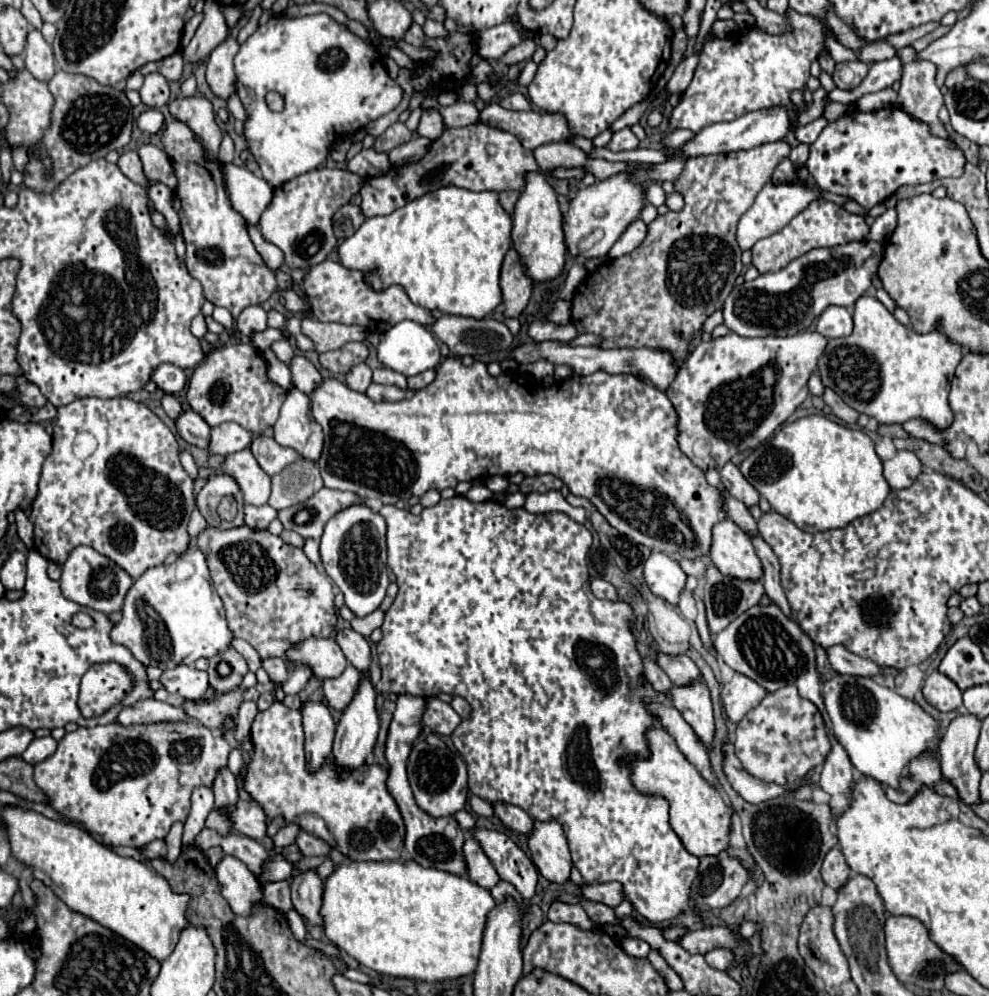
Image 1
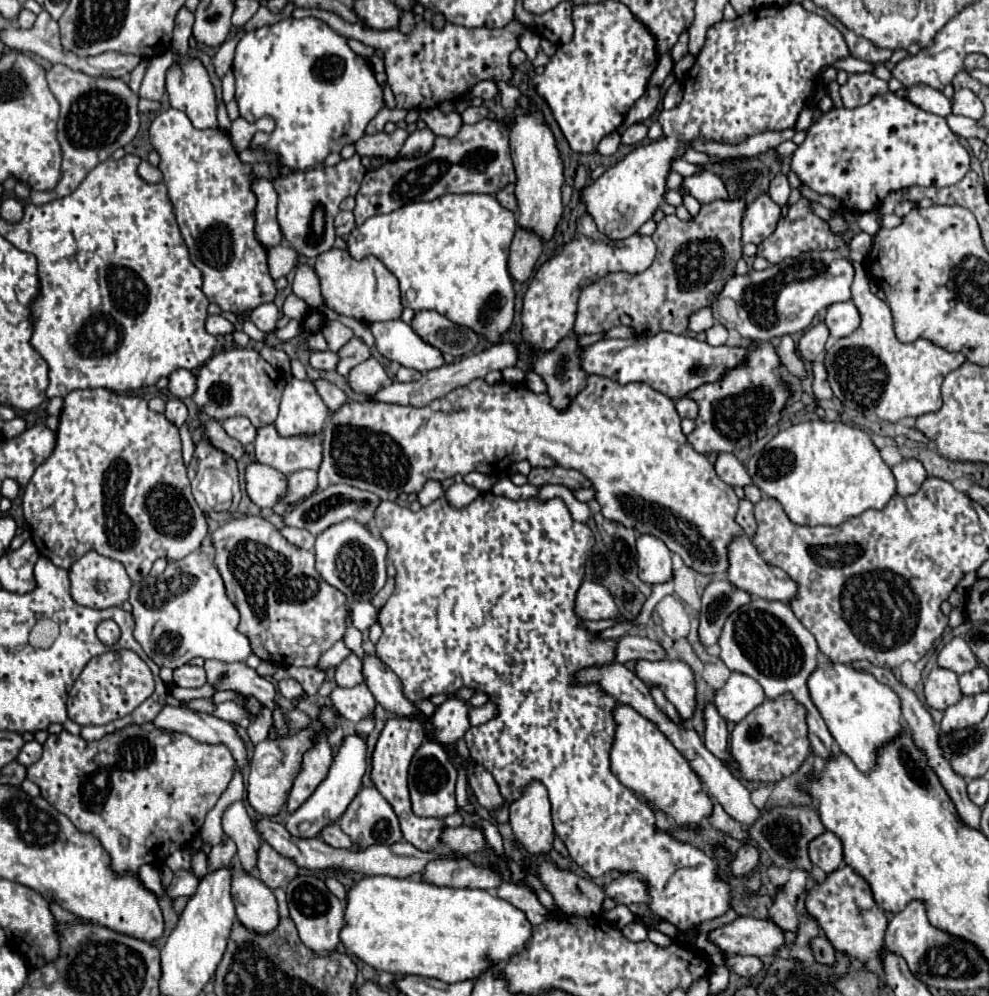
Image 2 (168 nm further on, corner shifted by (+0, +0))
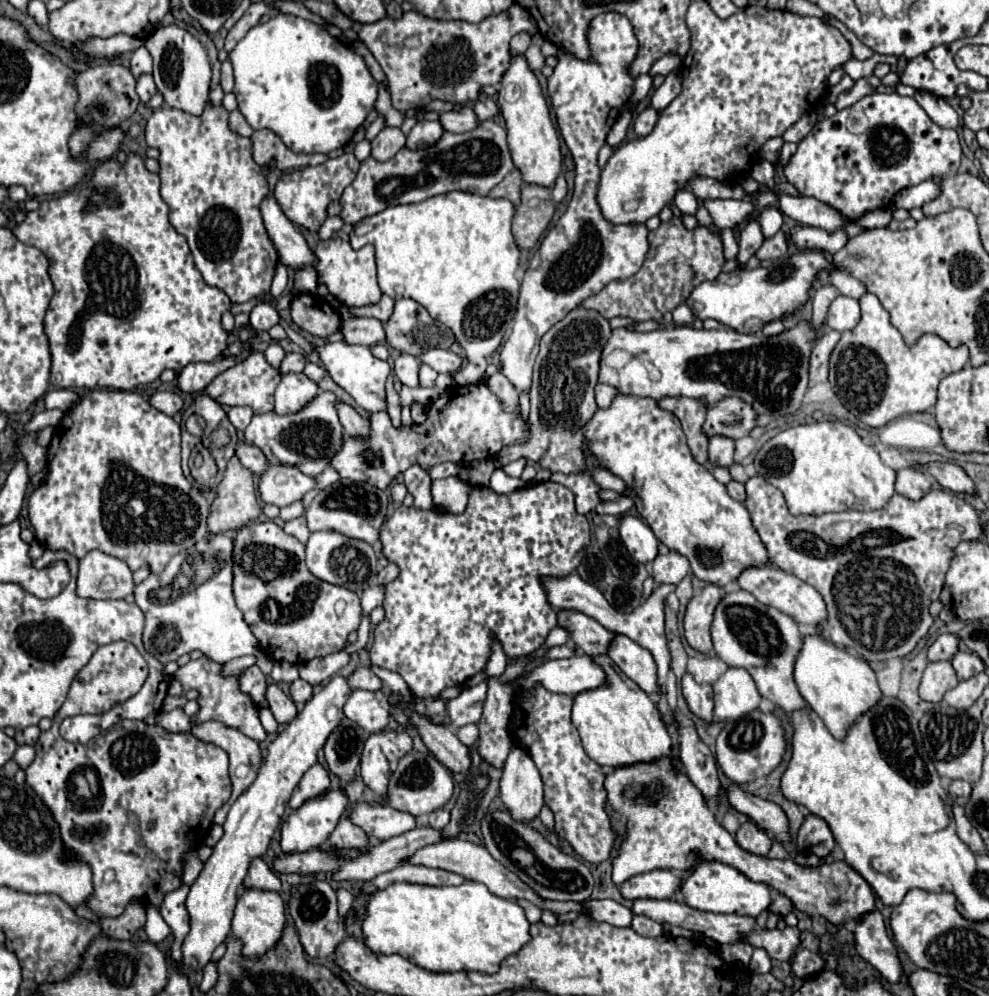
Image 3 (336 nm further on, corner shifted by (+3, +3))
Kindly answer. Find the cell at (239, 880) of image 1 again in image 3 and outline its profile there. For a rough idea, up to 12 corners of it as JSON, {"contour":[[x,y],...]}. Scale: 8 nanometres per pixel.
{"contour":[[244,890],[232,936],[262,958],[286,926],[276,892]]}

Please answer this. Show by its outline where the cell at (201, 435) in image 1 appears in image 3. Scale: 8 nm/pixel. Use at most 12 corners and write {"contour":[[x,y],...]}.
{"contour":[[238,442],[236,456],[252,474],[270,466],[260,448]]}

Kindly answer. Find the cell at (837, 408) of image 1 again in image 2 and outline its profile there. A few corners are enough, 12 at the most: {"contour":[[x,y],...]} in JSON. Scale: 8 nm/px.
{"contour":[[812,363],[813,393],[817,399],[831,399],[823,363]]}

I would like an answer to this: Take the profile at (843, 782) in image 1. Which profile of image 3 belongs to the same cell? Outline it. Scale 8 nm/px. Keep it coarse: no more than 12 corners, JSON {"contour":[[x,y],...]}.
{"contour":[[746,590],[716,606],[710,636],[728,666],[786,712],[802,634]]}

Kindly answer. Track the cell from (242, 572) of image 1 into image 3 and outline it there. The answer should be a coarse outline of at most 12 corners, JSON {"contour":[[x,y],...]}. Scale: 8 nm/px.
{"contour":[[274,522],[234,540],[234,598],[262,652],[340,652],[360,596],[318,580]]}

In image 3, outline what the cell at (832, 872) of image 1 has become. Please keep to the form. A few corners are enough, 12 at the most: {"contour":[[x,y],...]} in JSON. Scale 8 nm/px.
{"contour":[[808,814],[796,834],[802,852],[820,858],[836,846],[830,826]]}

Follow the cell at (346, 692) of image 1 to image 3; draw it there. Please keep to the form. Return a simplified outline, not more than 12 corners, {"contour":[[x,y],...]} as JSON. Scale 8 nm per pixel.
{"contour":[[354,690],[344,714],[368,734],[386,730],[388,696]]}

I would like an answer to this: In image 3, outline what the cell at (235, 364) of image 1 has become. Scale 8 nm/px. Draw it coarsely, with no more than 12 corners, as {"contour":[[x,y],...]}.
{"contour":[[262,352],[216,376],[204,392],[224,406],[274,410],[280,372]]}

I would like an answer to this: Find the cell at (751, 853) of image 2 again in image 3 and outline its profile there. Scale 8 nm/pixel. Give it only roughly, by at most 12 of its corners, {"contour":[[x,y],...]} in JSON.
{"contour":[[750,820],[736,832],[744,850],[766,856],[772,846],[770,836]]}

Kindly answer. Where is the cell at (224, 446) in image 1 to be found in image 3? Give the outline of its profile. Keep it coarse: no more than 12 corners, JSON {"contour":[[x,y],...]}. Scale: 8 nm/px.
{"contour":[[250,406],[228,408],[228,418],[236,430],[250,424],[254,412]]}

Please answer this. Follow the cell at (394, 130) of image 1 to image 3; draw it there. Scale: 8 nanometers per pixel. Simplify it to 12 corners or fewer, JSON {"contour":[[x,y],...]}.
{"contour":[[382,128],[372,158],[390,160],[406,144],[400,128]]}

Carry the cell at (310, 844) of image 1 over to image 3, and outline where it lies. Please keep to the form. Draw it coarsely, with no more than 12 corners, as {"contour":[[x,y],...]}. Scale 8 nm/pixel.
{"contour":[[348,818],[338,822],[328,844],[366,850],[370,838]]}

